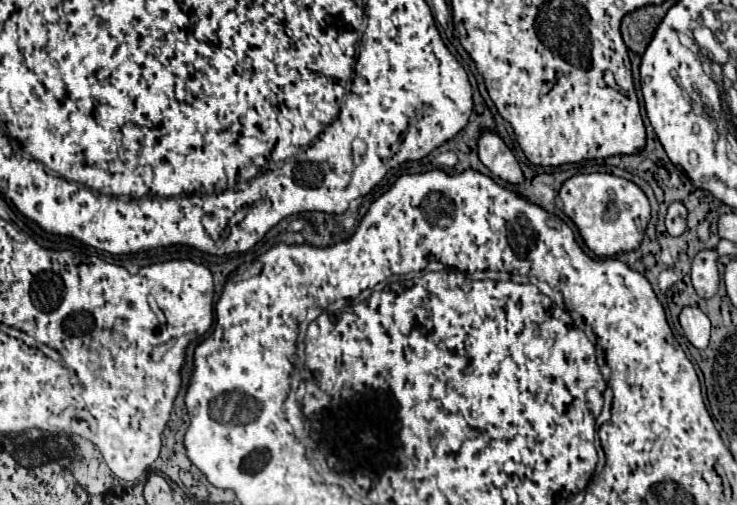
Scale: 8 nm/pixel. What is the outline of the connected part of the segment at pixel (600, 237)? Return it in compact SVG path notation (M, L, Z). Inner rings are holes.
M578 174L562 184L558 196L564 204L564 214L578 226L584 244L598 258L612 258L640 246L650 222L650 202L634 182L614 174Z

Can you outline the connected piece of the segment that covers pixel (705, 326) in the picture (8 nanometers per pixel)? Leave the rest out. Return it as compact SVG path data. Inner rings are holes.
M686 306L680 312L680 326L684 336L696 346L696 348L706 348L710 340L710 320L706 314L696 308L696 306Z

